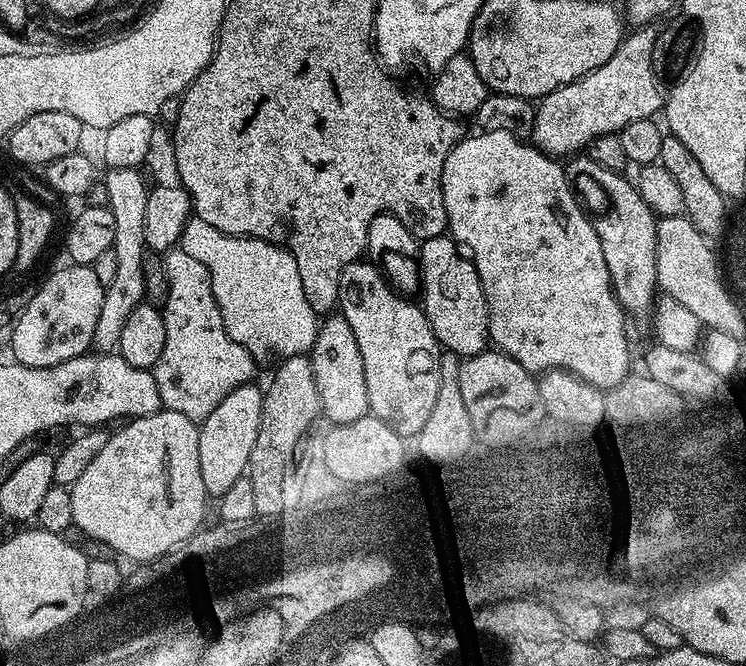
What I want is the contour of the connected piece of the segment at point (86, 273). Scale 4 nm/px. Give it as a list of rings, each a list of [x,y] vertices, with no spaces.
[[[69,263],[68,268],[60,268],[53,276],[44,280],[44,285],[29,295],[26,310],[22,310],[22,318],[18,318],[18,326],[14,326],[11,359],[17,364],[25,364],[31,368],[58,366],[75,356],[83,356],[93,347],[94,326],[98,326],[98,314],[102,310],[104,284],[98,282],[98,274],[87,264]]]

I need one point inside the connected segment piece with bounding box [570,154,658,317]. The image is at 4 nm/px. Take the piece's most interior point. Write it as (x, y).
(627, 229)

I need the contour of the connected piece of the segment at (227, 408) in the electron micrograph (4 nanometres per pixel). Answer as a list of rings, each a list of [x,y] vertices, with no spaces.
[[[249,382],[230,390],[205,420],[199,421],[198,466],[202,466],[202,486],[206,486],[209,497],[219,498],[245,476],[254,450],[254,438],[258,438],[258,422],[262,418],[263,391]]]

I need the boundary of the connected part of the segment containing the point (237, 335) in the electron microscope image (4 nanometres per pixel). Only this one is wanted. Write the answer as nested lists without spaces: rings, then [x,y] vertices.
[[[197,216],[188,220],[178,246],[206,266],[227,334],[257,361],[272,354],[281,360],[311,351],[320,320],[306,299],[298,264],[288,249],[263,237],[228,236]]]

